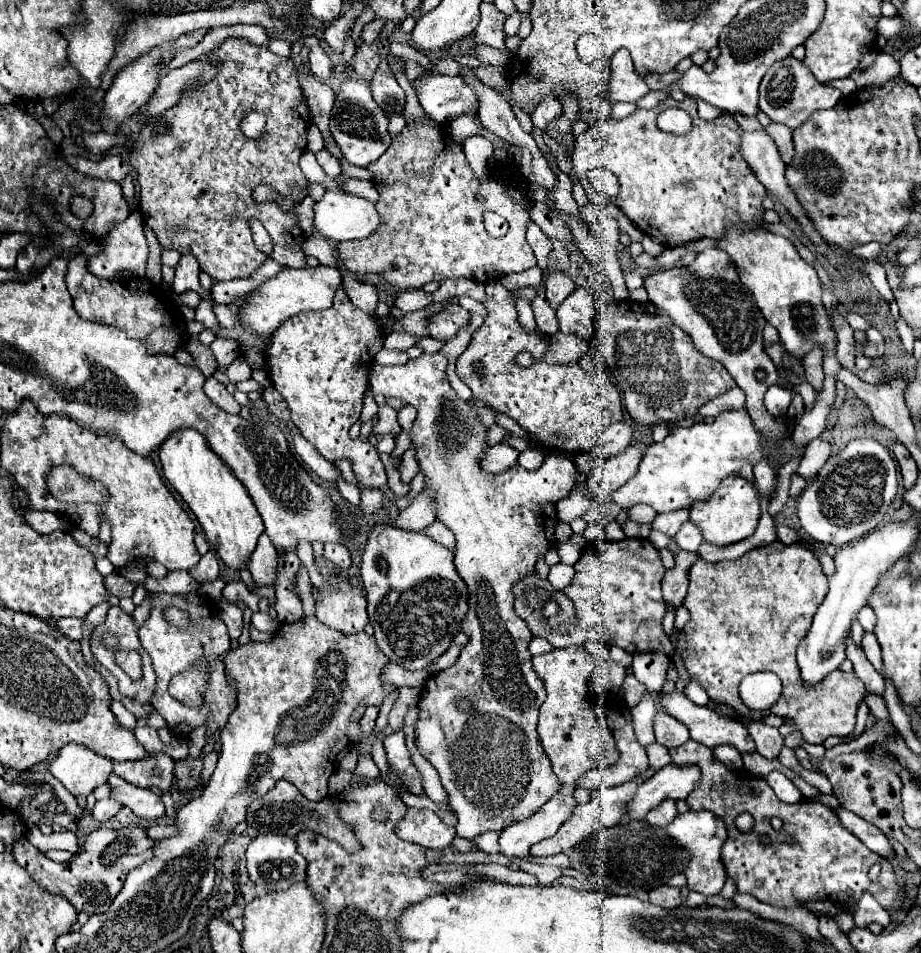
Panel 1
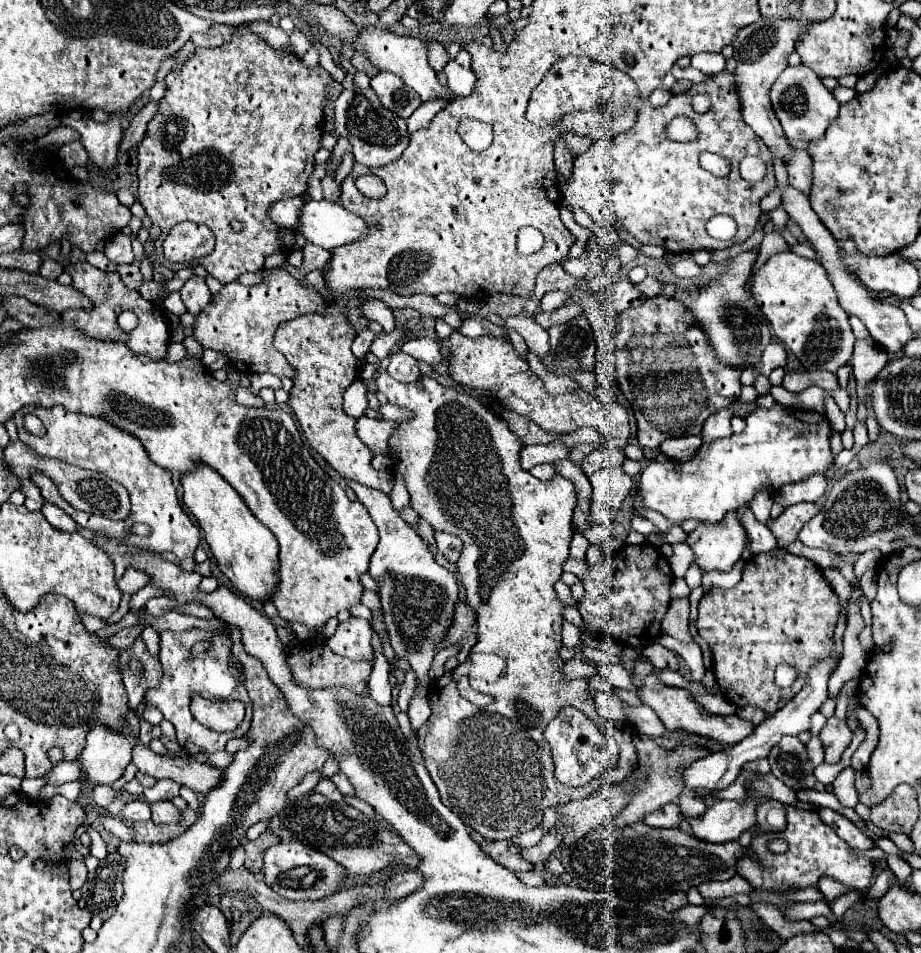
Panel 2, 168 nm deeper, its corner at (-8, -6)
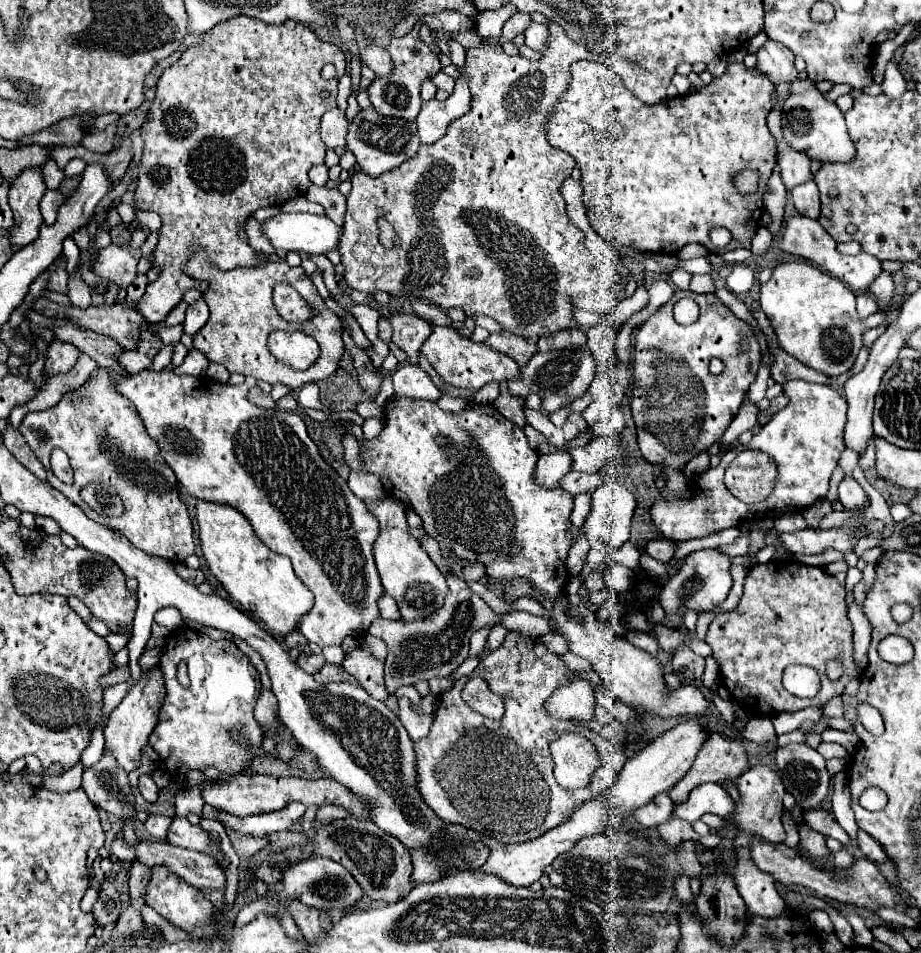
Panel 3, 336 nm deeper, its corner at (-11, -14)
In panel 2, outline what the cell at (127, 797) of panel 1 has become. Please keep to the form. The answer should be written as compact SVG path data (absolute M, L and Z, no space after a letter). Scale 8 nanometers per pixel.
M170 800L154 802L150 804L150 810L152 810L152 822L156 824L174 824L180 820L180 812Z

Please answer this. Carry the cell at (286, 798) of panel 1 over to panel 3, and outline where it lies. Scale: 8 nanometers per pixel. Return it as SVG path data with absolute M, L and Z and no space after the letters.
M343 818L331 824L317 824L313 822L313 828L317 830L315 836L315 854L323 858L331 858L343 866L355 876L363 892L373 902L387 902L393 904L409 894L411 886L411 856L409 850L389 834L383 834L379 826L375 826L371 820L357 820L357 818Z

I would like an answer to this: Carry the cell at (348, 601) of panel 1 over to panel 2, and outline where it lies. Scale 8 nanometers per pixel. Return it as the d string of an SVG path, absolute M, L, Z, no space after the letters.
M350 616L346 622L340 622L334 636L326 640L330 650L350 660L372 660L372 626L364 618Z

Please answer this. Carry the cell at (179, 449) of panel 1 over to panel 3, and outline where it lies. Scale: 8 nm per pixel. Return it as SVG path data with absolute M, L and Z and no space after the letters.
M199 500L197 522L201 554L211 574L219 580L225 592L247 614L261 620L273 634L291 634L299 624L299 618L307 614L307 610L311 610L313 606L313 594L295 576L291 560L287 556L271 552L263 542L259 542L259 538L253 532L253 526L235 508Z

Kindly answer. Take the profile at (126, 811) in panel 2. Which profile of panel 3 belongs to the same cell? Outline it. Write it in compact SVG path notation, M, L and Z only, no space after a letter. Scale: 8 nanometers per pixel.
M151 816L147 822L145 822L145 830L153 836L153 838L157 838L157 840L163 840L165 836L167 836L167 830L169 830L169 826L171 826L171 818L169 816Z

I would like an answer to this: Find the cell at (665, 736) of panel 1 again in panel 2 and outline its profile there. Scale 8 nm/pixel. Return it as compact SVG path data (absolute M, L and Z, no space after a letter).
M624 704L624 706L626 706L628 722L632 722L634 728L640 734L646 734L646 736L662 736L662 734L666 734L666 728L662 726L660 718L656 718L654 710L650 710L648 706L638 706L638 708L632 708L628 704Z

